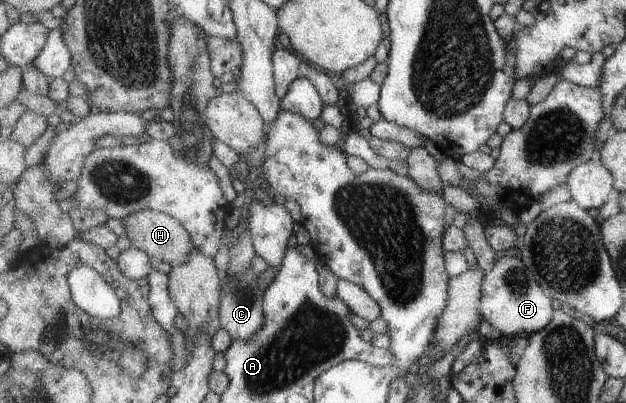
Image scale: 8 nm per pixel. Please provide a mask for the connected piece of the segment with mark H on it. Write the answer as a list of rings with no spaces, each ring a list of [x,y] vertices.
[[[157,211],[142,212],[123,223],[125,234],[136,249],[145,251],[151,258],[167,262],[171,266],[184,266],[193,256],[195,245],[189,230],[181,221],[167,213]]]

